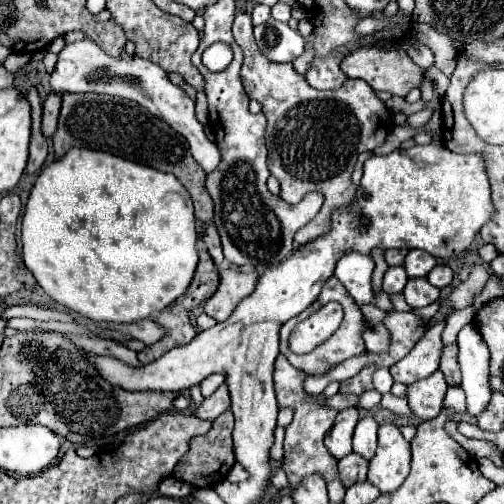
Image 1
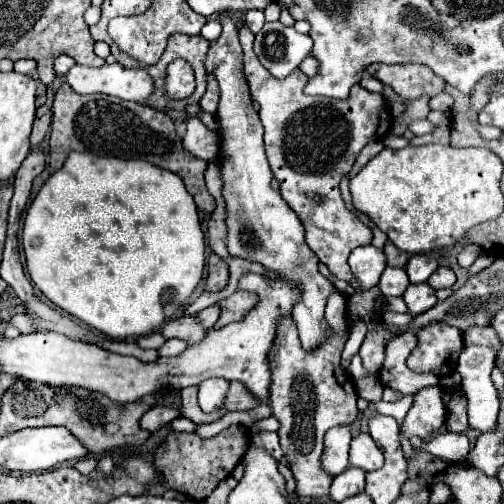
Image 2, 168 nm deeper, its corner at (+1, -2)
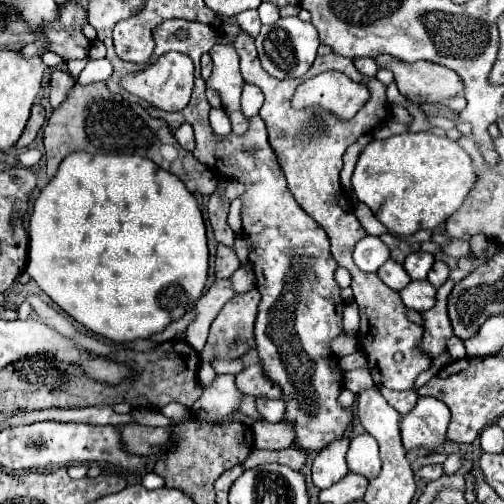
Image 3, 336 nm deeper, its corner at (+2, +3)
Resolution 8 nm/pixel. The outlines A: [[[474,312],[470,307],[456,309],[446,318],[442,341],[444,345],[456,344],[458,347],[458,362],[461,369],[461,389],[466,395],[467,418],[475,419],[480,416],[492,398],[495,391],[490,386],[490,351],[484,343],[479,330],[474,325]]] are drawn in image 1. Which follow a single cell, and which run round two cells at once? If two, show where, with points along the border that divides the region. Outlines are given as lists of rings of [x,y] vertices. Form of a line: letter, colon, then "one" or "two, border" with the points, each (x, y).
A: two, border (473, 323), (467, 323), (457, 333), (456, 343)

